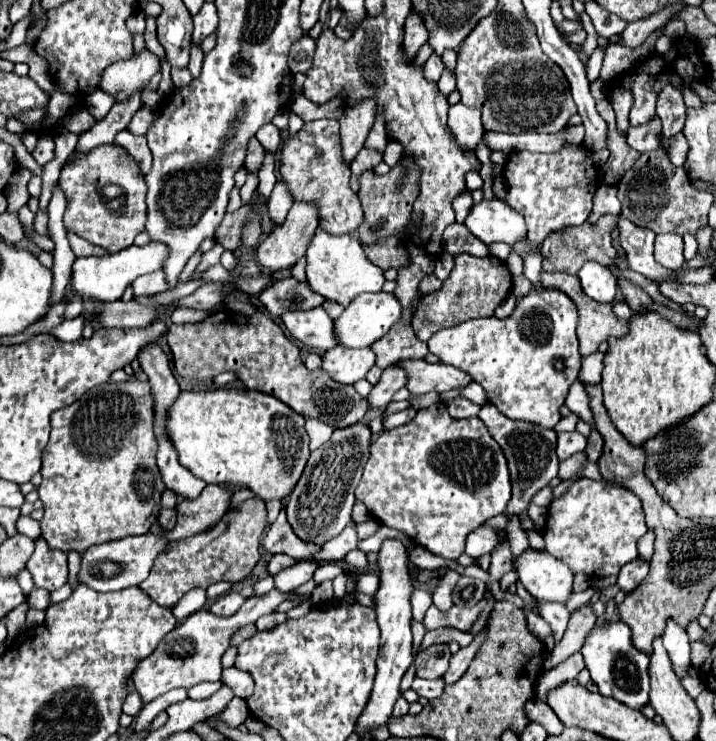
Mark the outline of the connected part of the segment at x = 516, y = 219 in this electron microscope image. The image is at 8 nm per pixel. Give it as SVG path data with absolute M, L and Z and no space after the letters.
M483 199L473 203L463 225L487 245L493 241L513 245L517 239L527 235L523 217L507 203L497 199Z

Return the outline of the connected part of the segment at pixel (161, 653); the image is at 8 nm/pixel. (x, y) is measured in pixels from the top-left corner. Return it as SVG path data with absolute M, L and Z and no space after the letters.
M307 581L305 585L293 589L293 593L283 593L279 589L273 589L267 595L247 599L243 603L243 607L231 617L217 617L207 609L201 609L201 611L189 615L179 627L175 627L169 635L165 635L163 641L157 645L157 649L147 659L143 659L137 665L137 669L133 671L133 683L135 683L143 703L149 703L149 701L157 699L159 695L163 695L171 689L177 689L177 687L191 689L193 685L203 683L203 681L219 681L221 673L223 673L221 657L227 651L227 647L231 645L231 637L235 635L235 631L239 631L247 623L255 623L265 613L273 613L291 595L309 595L313 589L315 589L313 581Z

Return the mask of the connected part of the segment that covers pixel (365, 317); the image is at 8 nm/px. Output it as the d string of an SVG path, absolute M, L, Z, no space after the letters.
M361 293L339 319L335 319L335 337L345 347L369 347L377 339L381 339L397 321L401 321L401 305L393 293Z

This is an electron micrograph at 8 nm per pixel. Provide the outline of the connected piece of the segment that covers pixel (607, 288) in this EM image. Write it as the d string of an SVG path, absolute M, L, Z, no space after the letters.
M597 261L585 263L577 277L581 281L581 289L591 299L595 299L599 303L611 303L615 299L617 279L613 277L613 273L607 267L597 265Z

